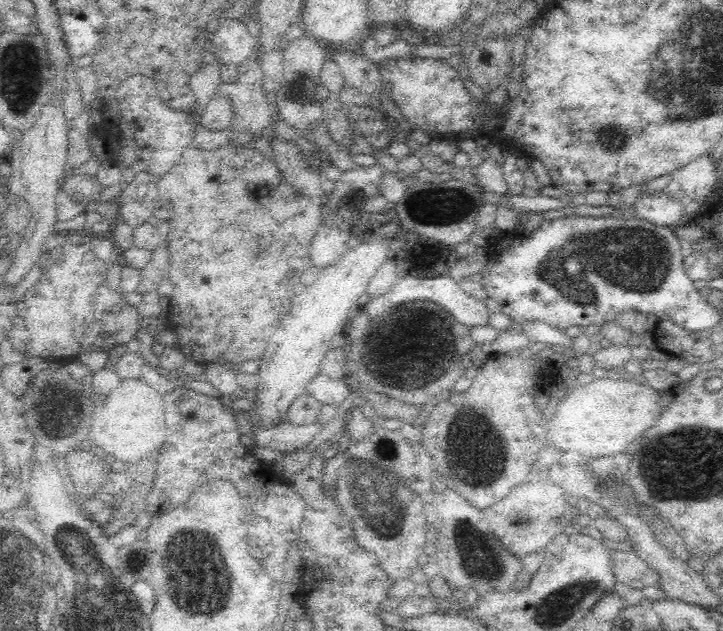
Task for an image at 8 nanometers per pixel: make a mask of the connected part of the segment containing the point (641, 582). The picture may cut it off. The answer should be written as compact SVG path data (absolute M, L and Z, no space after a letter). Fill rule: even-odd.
M614 548L610 554L611 569L617 582L624 590L644 589L657 584L658 574L648 567L632 550L620 551Z

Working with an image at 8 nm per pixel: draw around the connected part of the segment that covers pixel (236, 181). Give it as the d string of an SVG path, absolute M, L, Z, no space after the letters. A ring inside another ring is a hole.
M228 144L211 151L190 146L167 173L157 177L158 197L171 202L170 215L167 221L169 233L166 234L165 241L170 253L170 269L166 277L173 290L170 297L165 301L166 313L162 322L172 332L176 333L177 340L173 345L174 348L177 348L188 361L194 361L204 367L209 362L218 362L218 364L228 366L229 363L242 364L242 362L256 361L256 358L262 358L267 350L266 346L268 346L268 340L270 340L272 332L276 330L280 318L286 312L284 304L286 304L286 300L292 298L292 294L288 290L294 284L298 284L298 278L304 278L302 274L310 266L309 249L311 248L311 240L324 219L321 214L321 201L315 201L308 196L298 194L298 191L282 177L276 163L250 144L243 147L234 147L234 145Z

